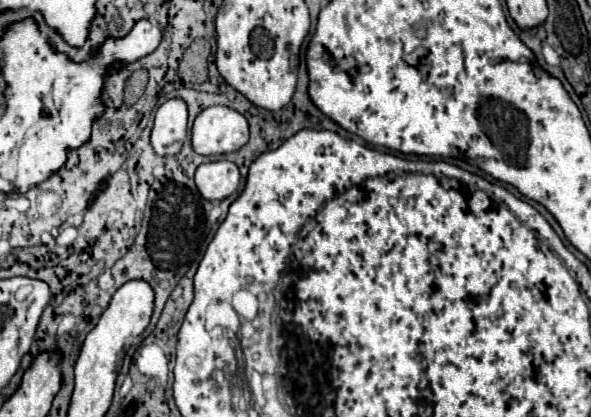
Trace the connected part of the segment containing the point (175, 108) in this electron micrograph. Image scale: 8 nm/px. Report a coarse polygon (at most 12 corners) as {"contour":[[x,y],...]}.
{"contour":[[171,98],[157,108],[151,146],[173,156],[187,136],[187,104]]}

